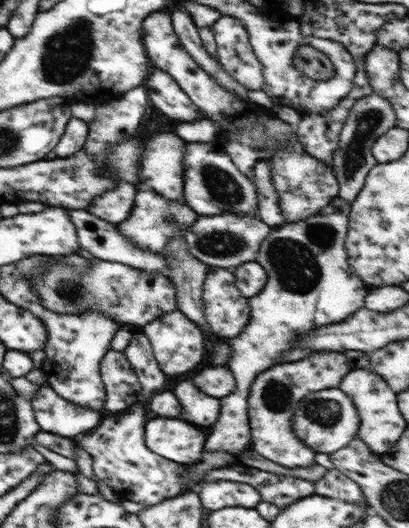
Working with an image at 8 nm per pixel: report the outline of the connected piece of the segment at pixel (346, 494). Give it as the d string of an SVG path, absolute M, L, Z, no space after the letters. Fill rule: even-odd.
M337 469L329 472L314 484L315 494L350 502L350 504L367 504L362 489L352 479L341 474Z

